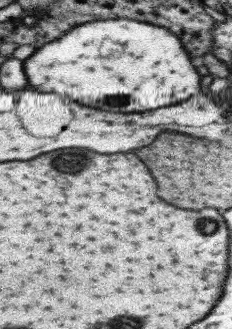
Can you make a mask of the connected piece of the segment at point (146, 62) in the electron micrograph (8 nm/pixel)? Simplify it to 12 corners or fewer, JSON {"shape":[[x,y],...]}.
{"shape":[[81,24],[23,60],[37,92],[127,114],[195,94],[169,30]]}

